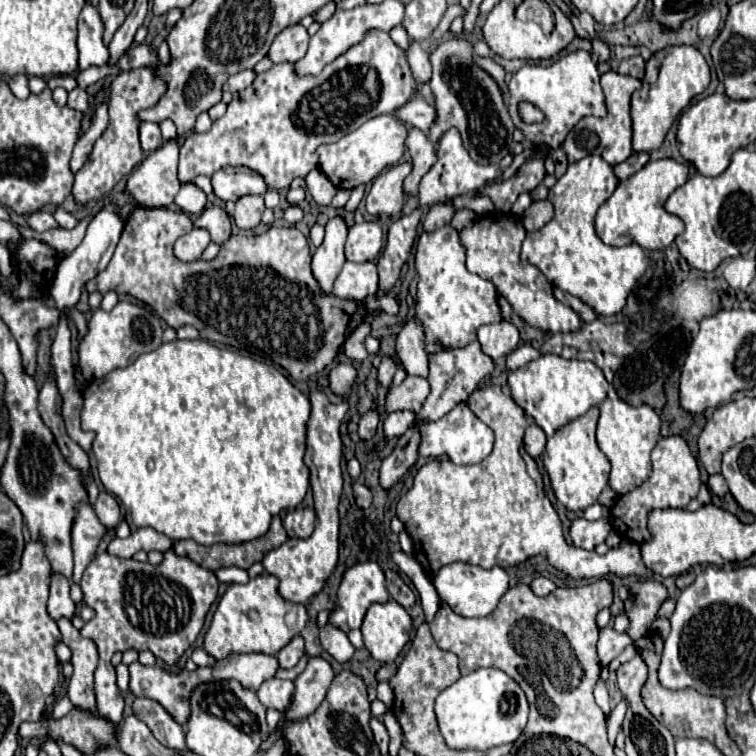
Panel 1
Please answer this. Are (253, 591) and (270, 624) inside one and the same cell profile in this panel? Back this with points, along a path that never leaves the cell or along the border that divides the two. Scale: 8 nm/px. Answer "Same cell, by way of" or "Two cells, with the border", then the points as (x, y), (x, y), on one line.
Same cell, by way of (261, 605)

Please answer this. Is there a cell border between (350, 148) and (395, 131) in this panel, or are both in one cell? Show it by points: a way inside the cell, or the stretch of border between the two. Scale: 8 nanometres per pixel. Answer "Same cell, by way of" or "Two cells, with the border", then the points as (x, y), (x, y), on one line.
Same cell, by way of (365, 145)

